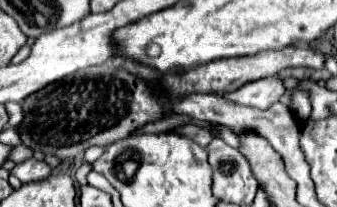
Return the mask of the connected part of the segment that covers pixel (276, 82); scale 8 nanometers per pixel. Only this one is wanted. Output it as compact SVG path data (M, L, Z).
M273 76L273 78L261 78L255 82L249 82L245 86L241 86L239 90L231 92L231 94L223 94L225 98L245 104L245 106L255 106L255 108L269 108L271 104L279 102L279 98L285 92L285 84L281 80L281 76Z

